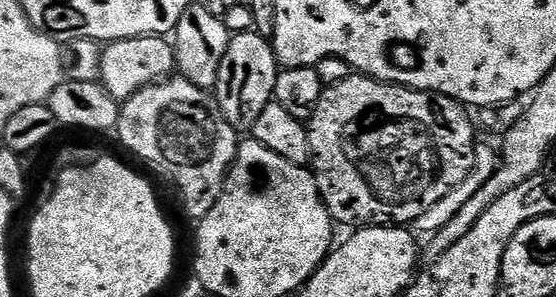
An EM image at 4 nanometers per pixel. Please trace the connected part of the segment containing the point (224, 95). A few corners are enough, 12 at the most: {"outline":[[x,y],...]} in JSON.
{"outline":[[255,30],[233,34],[214,88],[238,133],[273,102],[278,64]]}

